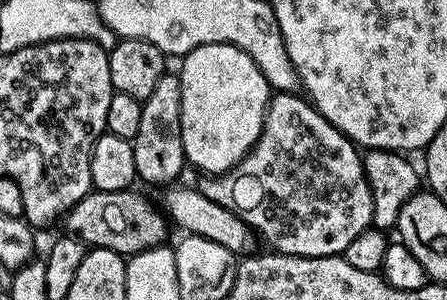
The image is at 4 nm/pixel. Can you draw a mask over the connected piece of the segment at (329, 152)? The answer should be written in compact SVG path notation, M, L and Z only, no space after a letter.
M274 92L269 99L269 106L265 112L265 122L261 128L261 134L249 153L237 165L227 170L227 172L216 175L205 175L200 180L200 191L203 195L207 195L207 199L211 199L211 203L219 203L219 207L227 207L227 211L239 214L249 224L249 228L259 234L260 240L264 244L266 241L269 244L266 246L275 253L299 255L300 257L335 257L344 254L345 248L351 244L352 240L373 225L371 187L367 183L365 163L358 146L354 145L352 141L348 141L334 125L327 123L327 119L323 119L323 115L319 115L316 107L310 105L304 96L297 93Z

